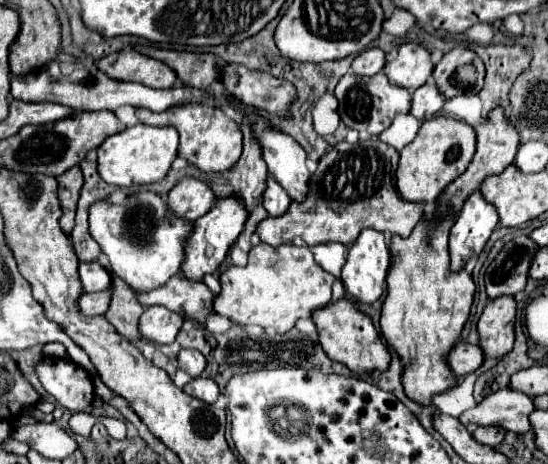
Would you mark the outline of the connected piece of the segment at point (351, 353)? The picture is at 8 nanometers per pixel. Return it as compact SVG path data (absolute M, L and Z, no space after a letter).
M343 298L335 304L319 308L319 312L313 312L313 320L319 330L319 342L331 360L345 364L355 374L371 374L373 370L385 372L389 368L391 356L385 342L375 330L371 318L359 312L351 300Z

